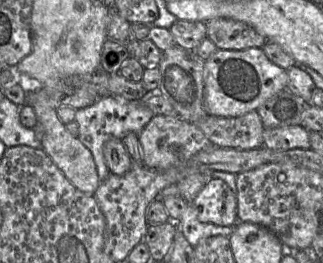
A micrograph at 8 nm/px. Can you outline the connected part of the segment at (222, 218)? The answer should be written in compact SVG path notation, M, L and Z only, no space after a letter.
M210 178L192 202L198 220L218 226L235 226L237 198L231 188L221 179Z

